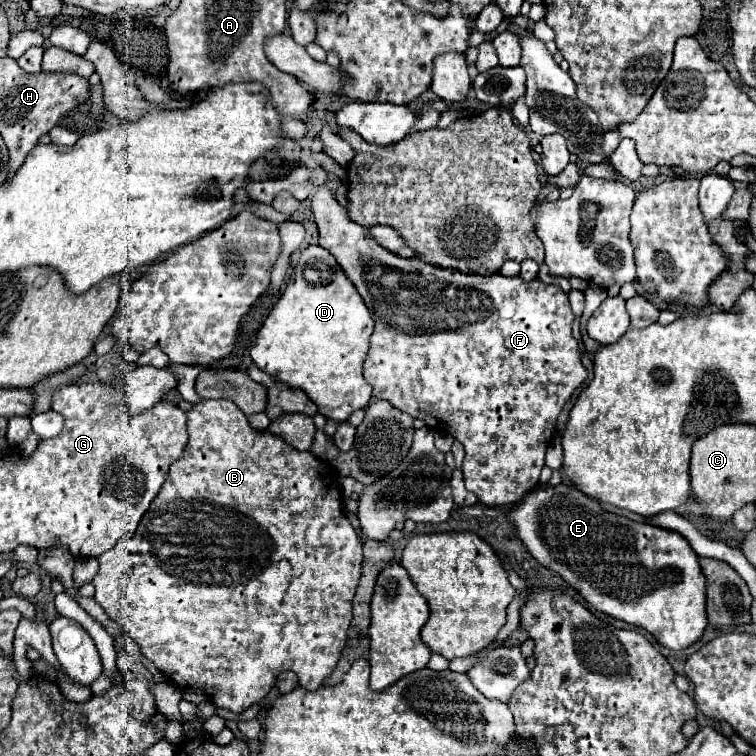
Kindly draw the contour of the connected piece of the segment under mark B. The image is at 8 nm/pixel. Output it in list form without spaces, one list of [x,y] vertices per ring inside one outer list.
[[[203,400],[187,412],[189,442],[181,460],[169,468],[169,476],[161,492],[143,514],[143,522],[135,534],[123,536],[109,552],[99,558],[99,572],[93,580],[95,602],[107,612],[107,616],[123,626],[129,638],[141,648],[143,656],[149,658],[169,682],[183,690],[201,690],[207,698],[225,710],[235,714],[245,712],[249,706],[261,702],[273,688],[279,672],[291,670],[297,674],[299,684],[307,690],[317,690],[325,678],[331,676],[341,650],[347,642],[347,630],[353,618],[351,600],[355,596],[361,576],[361,540],[341,510],[339,478],[333,466],[321,462],[311,452],[299,452],[291,448],[283,438],[257,432],[249,426],[245,414],[231,400]]]

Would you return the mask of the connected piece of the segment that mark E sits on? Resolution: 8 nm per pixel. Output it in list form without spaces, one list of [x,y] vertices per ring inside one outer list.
[[[557,484],[555,488],[539,486],[531,490],[521,504],[511,508],[509,518],[533,558],[541,566],[547,566],[563,576],[563,580],[573,586],[595,610],[645,628],[661,646],[669,650],[685,650],[703,636],[707,628],[705,576],[697,566],[699,558],[695,550],[681,534],[605,512],[599,502],[565,484]]]

